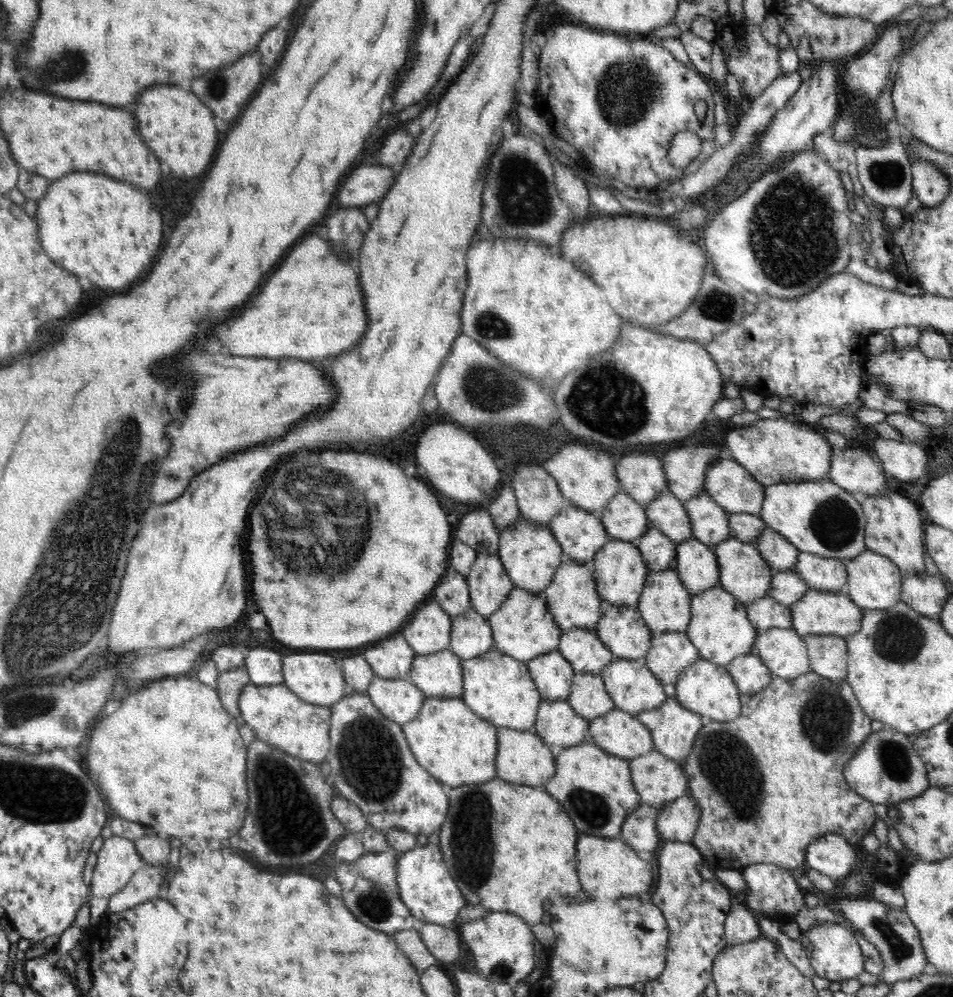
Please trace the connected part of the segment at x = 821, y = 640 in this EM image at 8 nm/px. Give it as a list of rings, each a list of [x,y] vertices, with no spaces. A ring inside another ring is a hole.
[[[808,634],[803,641],[811,667],[816,675],[829,680],[845,680],[849,657],[843,637],[830,634]]]

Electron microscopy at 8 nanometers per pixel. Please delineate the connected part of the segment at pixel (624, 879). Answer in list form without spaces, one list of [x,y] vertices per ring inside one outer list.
[[[582,835],[577,837],[577,854],[578,856],[578,868],[576,868],[576,872],[578,872],[578,876],[580,876],[580,886],[582,890],[586,892],[589,898],[592,898],[592,902],[610,902],[610,908],[612,908],[612,902],[616,900],[616,898],[622,897],[647,897],[647,893],[654,888],[654,872],[652,872],[652,866],[648,860],[648,857],[641,855],[634,851],[630,845],[627,845],[625,841],[621,842],[620,840],[615,839],[607,839],[599,836],[590,836],[590,835]]]

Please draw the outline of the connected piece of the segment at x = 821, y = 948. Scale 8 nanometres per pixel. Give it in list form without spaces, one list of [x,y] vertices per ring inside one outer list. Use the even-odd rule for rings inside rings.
[[[823,923],[802,932],[800,941],[815,974],[829,981],[850,980],[864,972],[864,955],[856,937],[849,929],[834,923]]]

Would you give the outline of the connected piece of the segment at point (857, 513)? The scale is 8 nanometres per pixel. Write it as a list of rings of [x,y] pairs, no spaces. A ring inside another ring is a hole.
[[[828,478],[820,481],[782,483],[765,486],[765,497],[758,516],[778,531],[799,552],[844,561],[864,552],[867,523],[861,497],[838,488]]]

